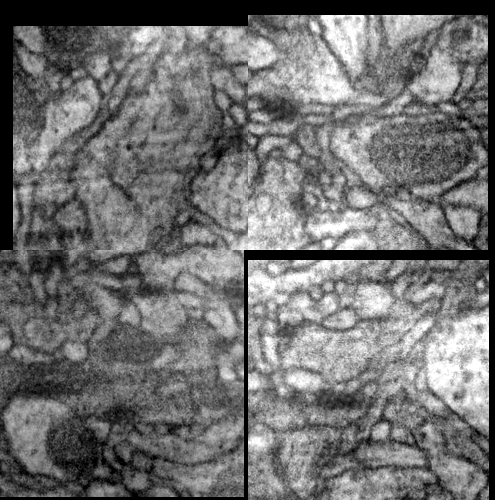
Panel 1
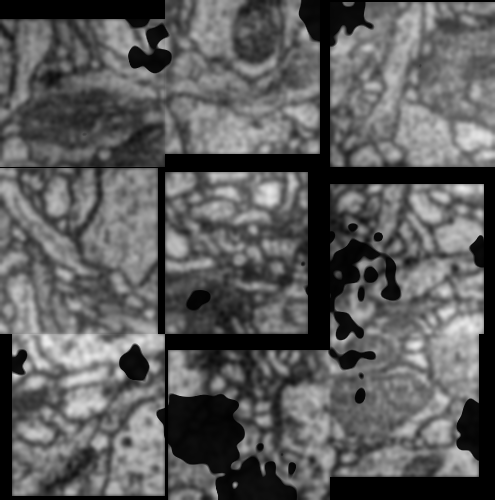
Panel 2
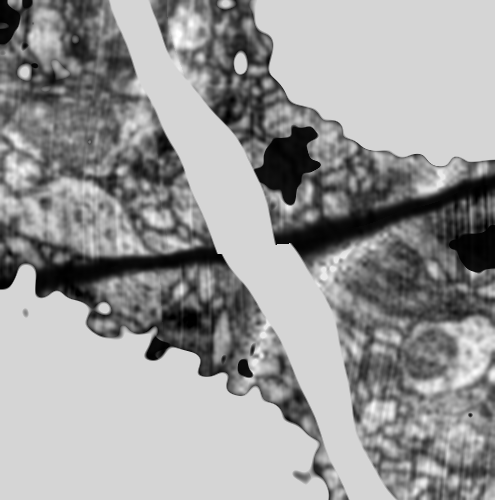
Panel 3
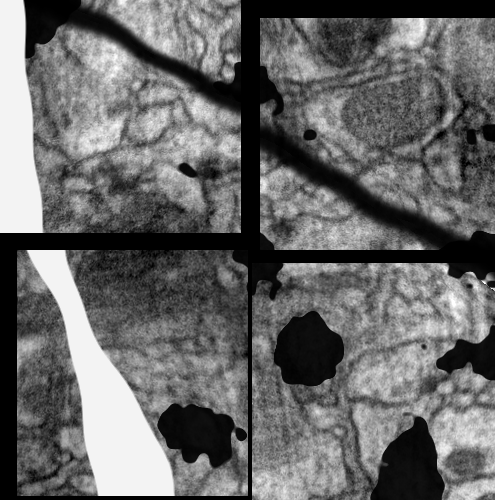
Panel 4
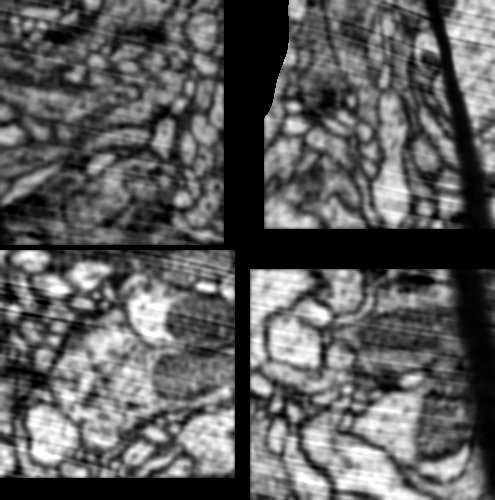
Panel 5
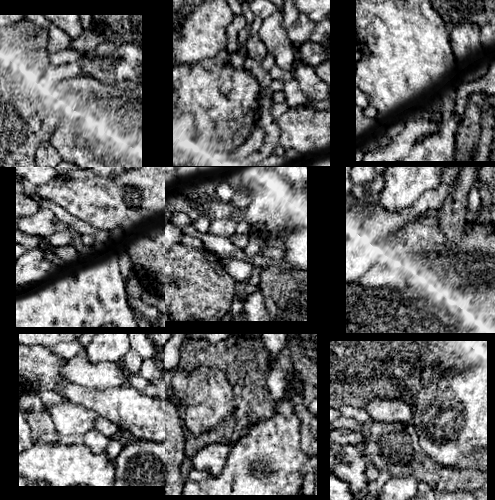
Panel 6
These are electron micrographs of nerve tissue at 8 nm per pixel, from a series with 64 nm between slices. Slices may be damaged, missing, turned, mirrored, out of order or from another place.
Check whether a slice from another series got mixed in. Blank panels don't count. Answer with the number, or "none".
none

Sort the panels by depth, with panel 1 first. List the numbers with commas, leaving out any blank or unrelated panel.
1, 4, 3, 6, 2, 5

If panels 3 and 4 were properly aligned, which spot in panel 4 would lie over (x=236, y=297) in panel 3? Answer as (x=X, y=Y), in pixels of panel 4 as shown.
(x=208, y=262)

